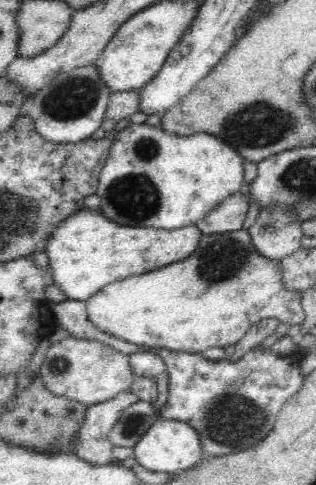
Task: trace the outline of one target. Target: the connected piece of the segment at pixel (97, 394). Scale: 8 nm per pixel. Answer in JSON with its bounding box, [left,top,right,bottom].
[39,337,135,406]

